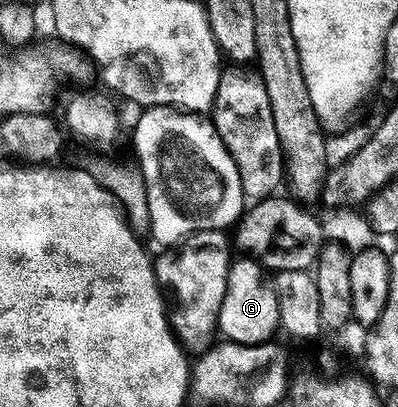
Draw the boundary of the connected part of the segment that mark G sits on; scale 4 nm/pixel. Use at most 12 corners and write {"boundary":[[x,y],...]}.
{"boundary":[[233,259],[219,331],[262,344],[280,328],[264,265]]}

